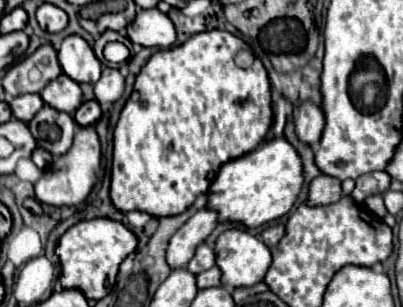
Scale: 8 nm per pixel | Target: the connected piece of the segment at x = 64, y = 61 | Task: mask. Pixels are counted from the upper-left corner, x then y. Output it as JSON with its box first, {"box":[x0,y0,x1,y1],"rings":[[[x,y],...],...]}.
{"box":[58,35,100,83],"rings":[[[70,35],[58,49],[62,71],[76,83],[96,83],[100,79],[100,61],[86,39]]]}

